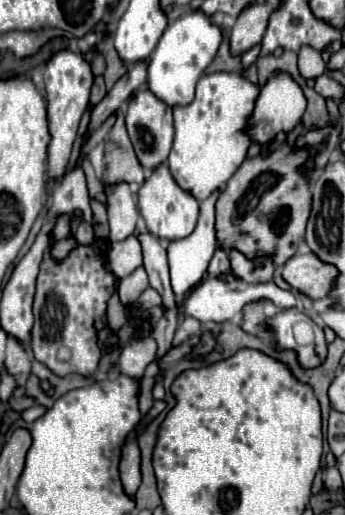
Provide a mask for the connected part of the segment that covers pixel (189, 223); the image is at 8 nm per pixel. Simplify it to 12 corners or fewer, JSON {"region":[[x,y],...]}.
{"region":[[166,164],[140,186],[148,232],[188,236],[198,200],[174,182]]}

